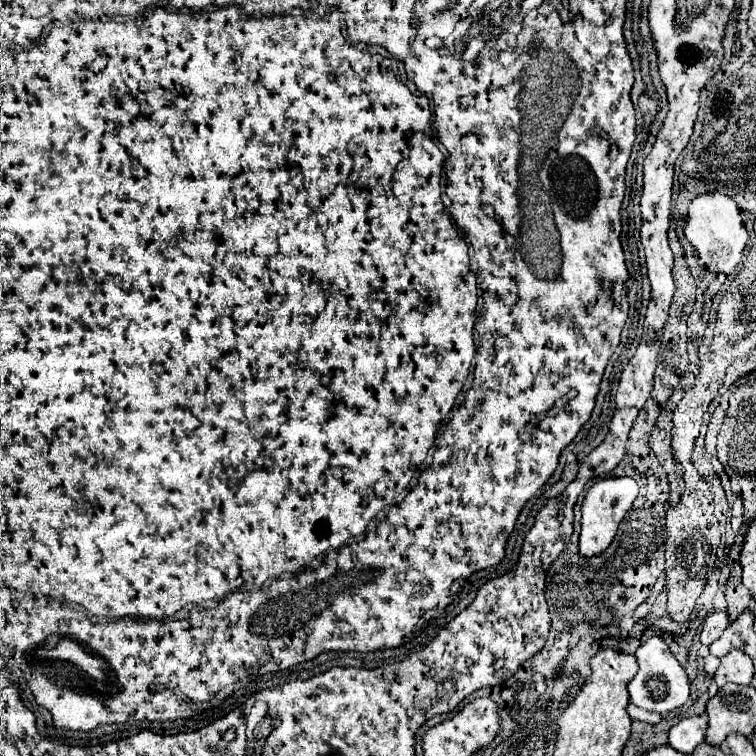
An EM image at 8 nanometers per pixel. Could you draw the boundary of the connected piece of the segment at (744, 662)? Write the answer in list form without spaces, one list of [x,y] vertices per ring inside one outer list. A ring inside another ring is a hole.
[[[733,649],[721,659],[721,665],[715,673],[717,687],[723,687],[725,683],[737,683],[737,685],[749,685],[753,679],[753,663],[743,653]]]

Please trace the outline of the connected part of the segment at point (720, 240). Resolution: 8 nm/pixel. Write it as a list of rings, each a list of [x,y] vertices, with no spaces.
[[[705,193],[705,195],[695,197],[689,205],[689,215],[687,215],[683,233],[685,233],[687,241],[699,253],[699,259],[703,261],[703,265],[711,273],[727,273],[727,275],[733,273],[733,269],[741,261],[743,249],[749,239],[749,233],[743,225],[737,203],[723,193]]]

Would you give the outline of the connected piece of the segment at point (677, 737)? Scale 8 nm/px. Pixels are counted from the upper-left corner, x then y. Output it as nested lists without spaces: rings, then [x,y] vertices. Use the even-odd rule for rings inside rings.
[[[707,715],[681,719],[669,731],[669,745],[681,753],[693,753],[699,743],[705,741]]]

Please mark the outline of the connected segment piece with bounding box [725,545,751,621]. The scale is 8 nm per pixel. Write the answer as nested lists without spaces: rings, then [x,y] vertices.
[[[739,545],[735,547],[735,551],[731,551],[731,577],[727,579],[727,615],[729,621],[735,621],[751,603],[751,593],[747,589],[743,589],[741,583],[741,565],[739,565]]]

